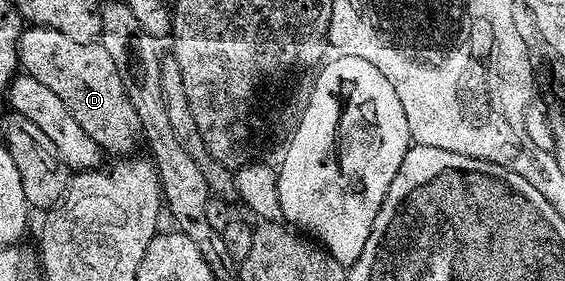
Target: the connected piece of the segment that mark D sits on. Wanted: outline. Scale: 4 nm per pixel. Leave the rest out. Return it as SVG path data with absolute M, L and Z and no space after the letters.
M40 24L27 26L19 35L19 63L26 75L37 78L37 82L49 86L49 90L53 90L53 94L57 94L57 98L61 98L61 102L69 106L69 114L77 118L77 126L81 126L81 130L85 130L85 134L89 134L89 138L93 138L93 142L97 142L97 146L102 148L104 153L131 154L138 144L140 146L142 128L137 110L133 108L133 102L125 92L121 73L117 71L109 50L105 50L101 42L86 44L69 38L69 34L61 34L61 30L53 30Z

